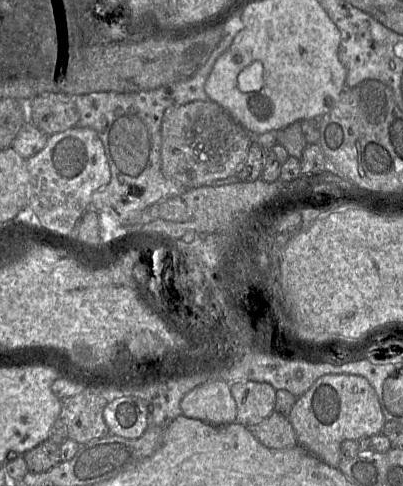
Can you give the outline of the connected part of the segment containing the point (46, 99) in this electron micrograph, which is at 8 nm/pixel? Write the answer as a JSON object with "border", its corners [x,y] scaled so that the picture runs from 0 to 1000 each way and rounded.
{"border":[[[102,193],[79,204],[79,253],[132,278],[189,261],[199,235],[184,200],[166,193]]]}

